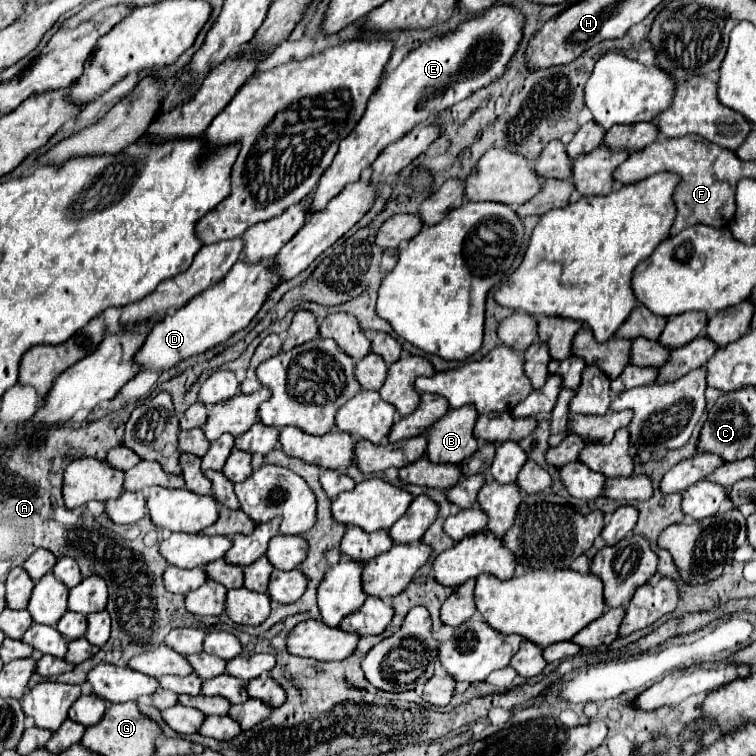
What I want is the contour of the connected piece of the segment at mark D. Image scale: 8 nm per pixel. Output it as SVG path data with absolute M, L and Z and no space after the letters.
M238 260L228 272L228 276L220 280L220 284L204 290L200 296L194 296L184 308L158 320L148 332L138 354L134 356L134 362L142 370L164 372L174 368L178 362L186 358L204 354L206 350L226 342L232 334L244 330L264 304L266 296L278 284L280 284L278 276L266 268L266 262L246 264L244 260Z

